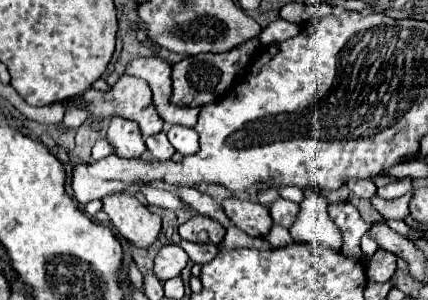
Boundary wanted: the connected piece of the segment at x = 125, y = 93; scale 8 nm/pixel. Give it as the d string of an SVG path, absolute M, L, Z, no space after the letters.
M120 76L120 80L108 90L108 92L100 92L100 90L88 90L86 94L82 94L84 100L84 108L90 114L90 120L94 122L102 122L102 120L110 120L114 116L132 120L140 126L140 132L144 138L158 134L162 130L162 120L158 118L154 106L152 106L152 92L148 88L148 84L140 78L132 78L132 76Z

